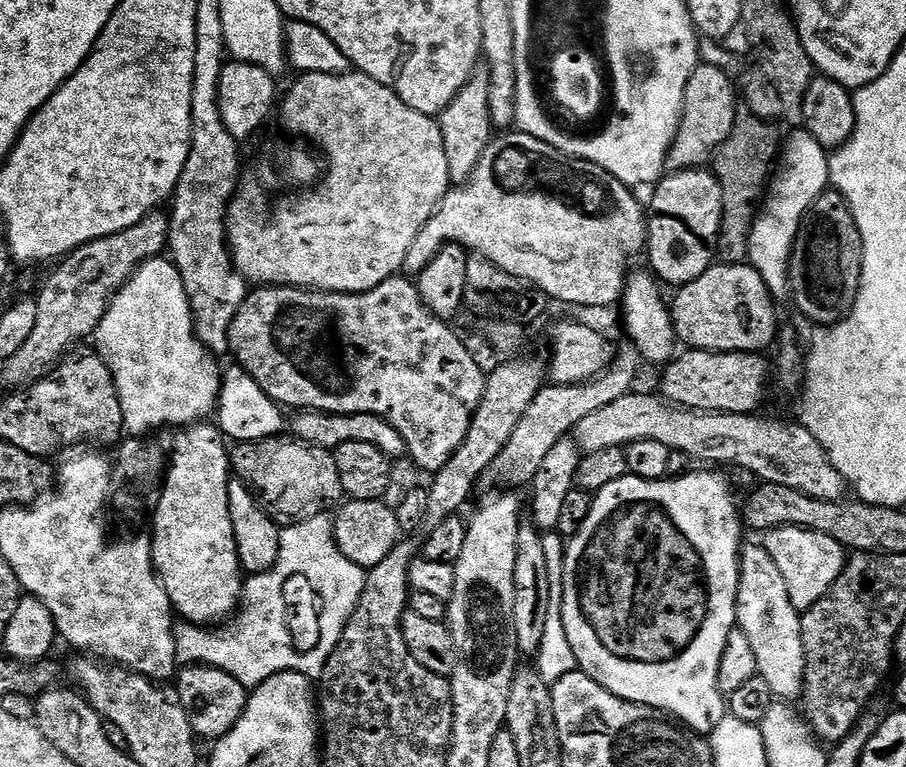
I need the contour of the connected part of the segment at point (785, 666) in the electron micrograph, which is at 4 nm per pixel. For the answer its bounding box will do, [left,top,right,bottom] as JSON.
[736,543,804,702]

